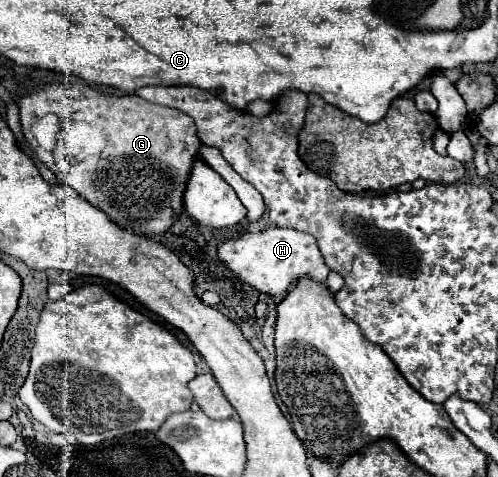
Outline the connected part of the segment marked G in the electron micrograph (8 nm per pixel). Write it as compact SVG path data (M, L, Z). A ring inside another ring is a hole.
M53 83L47 85L43 89L37 89L29 95L25 95L19 103L19 115L21 115L21 125L23 125L23 133L33 149L33 153L39 157L41 163L45 163L63 183L71 185L77 193L81 193L89 203L93 203L95 207L99 207L101 211L105 211L113 221L117 221L121 227L131 229L135 233L141 235L149 235L149 233L163 233L173 225L173 219L179 215L179 211L183 209L183 191L185 191L185 183L189 179L189 171L193 165L193 159L197 157L197 151L201 149L201 141L197 137L197 127L193 123L193 119L189 119L189 115L177 111L177 109L169 109L163 105L155 105L149 103L145 99L141 99L139 95L105 95L97 89L91 89L89 85L83 83Z

